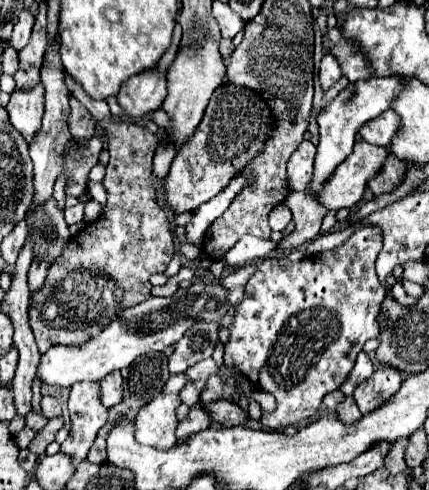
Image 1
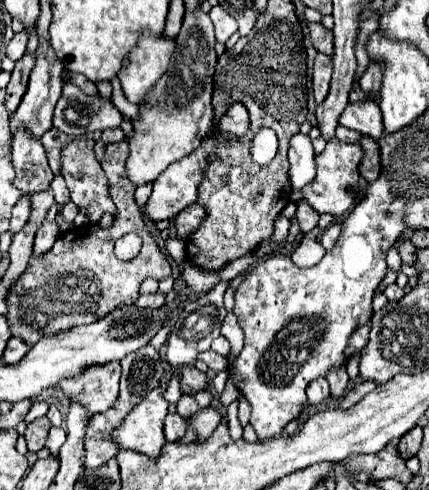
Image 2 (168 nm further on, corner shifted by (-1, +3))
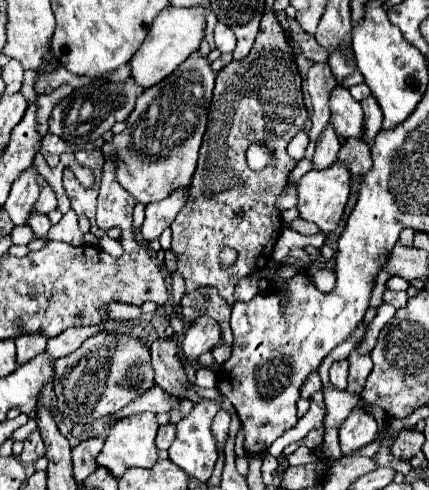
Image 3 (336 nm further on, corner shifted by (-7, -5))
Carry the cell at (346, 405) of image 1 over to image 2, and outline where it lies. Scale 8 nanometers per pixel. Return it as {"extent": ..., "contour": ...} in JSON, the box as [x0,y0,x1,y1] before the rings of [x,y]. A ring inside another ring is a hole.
{"extent":[327,366,349,402],"contour":[[[341,366],[341,368],[329,372],[327,382],[329,382],[329,386],[331,386],[331,398],[333,398],[335,402],[339,402],[339,400],[345,396],[345,392],[347,392],[349,374],[347,374],[347,370]]]}

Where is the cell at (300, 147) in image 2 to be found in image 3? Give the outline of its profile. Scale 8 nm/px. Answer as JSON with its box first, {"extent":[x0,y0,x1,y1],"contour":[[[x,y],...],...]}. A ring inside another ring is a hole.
{"extent":[287,130,309,160],"contour":[[[299,130],[299,132],[297,132],[297,136],[295,136],[295,138],[289,142],[289,146],[287,146],[289,156],[291,156],[291,158],[295,158],[295,160],[301,160],[301,158],[303,158],[303,154],[305,154],[307,144],[309,144],[307,132],[305,132],[305,130]]]}

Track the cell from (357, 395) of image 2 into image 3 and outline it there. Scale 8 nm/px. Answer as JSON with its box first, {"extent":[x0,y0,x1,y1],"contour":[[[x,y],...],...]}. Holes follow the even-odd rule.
{"extent":[339,408,377,456],"contour":[[[353,408],[339,428],[339,446],[343,456],[351,456],[353,452],[373,442],[377,430],[377,422],[363,408]]]}

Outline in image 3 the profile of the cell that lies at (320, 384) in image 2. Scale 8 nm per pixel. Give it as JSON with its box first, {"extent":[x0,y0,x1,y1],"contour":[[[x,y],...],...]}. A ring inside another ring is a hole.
{"extent":[301,372,321,398],"contour":[[[311,372],[311,376],[307,376],[307,380],[303,382],[303,388],[301,388],[301,396],[303,398],[311,398],[313,392],[321,390],[321,380],[319,380],[319,374],[317,372]]]}

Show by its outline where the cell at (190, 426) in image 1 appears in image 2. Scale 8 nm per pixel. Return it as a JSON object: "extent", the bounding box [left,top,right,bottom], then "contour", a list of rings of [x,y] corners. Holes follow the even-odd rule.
{"extent":[165,414,187,442],"contour":[[[169,414],[165,418],[165,438],[169,442],[175,442],[179,438],[185,436],[185,430],[187,430],[187,420],[183,416],[177,416],[177,414]]]}

